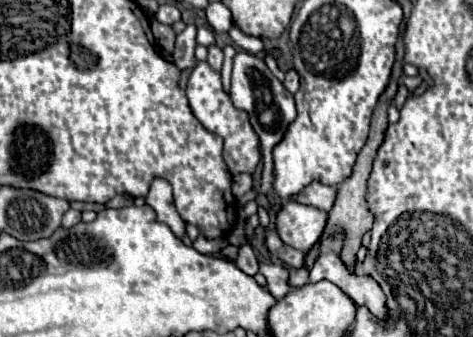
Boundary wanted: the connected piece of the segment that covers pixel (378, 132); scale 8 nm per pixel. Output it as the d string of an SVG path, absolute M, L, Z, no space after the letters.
M400 36L396 43L396 63L392 67L392 77L390 77L390 83L386 87L386 91L382 93L376 109L374 109L374 115L372 115L372 125L370 125L370 135L368 135L368 141L364 145L364 149L358 153L358 159L356 159L356 165L354 165L354 171L352 175L342 181L338 185L338 193L336 193L336 201L334 201L334 207L328 211L328 219L323 237L329 237L334 233L334 228L344 229L346 231L346 241L344 241L344 249L340 253L342 261L354 269L354 257L356 257L356 251L360 247L360 239L366 231L370 231L372 227L372 221L374 221L374 215L370 213L370 207L366 203L366 185L368 185L368 177L370 177L370 169L372 169L372 161L376 157L376 151L378 147L382 145L384 141L384 133L386 133L386 127L388 127L388 115L386 115L386 109L390 107L390 103L394 101L394 95L396 95L396 89L398 89L398 79L402 77L402 65L404 65L405 47L403 44L403 38Z

